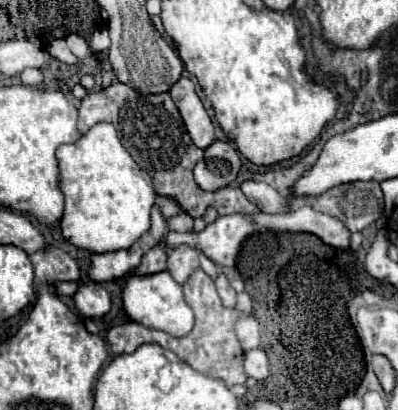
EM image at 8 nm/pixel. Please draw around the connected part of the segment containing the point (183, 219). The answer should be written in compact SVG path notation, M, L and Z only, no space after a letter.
M185 212L173 216L173 218L167 218L167 228L169 230L175 230L175 232L187 232L187 230L193 230L193 218Z

